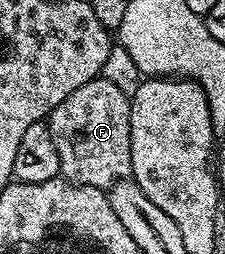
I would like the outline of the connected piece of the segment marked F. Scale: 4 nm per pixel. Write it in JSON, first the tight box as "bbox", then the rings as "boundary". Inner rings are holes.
{"bbox":[46,79,131,190],"boundary":[[[103,79],[90,80],[85,82],[85,86],[73,90],[73,94],[69,94],[69,98],[61,102],[61,106],[52,110],[46,126],[57,146],[59,176],[73,184],[107,190],[112,184],[131,176],[131,127],[129,126],[131,101],[126,91],[123,93],[113,81]]]}

